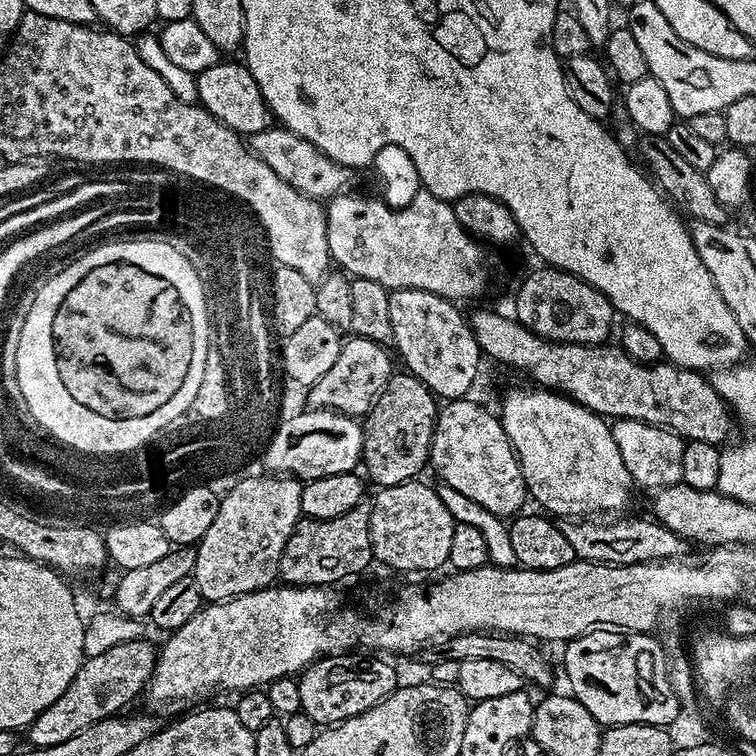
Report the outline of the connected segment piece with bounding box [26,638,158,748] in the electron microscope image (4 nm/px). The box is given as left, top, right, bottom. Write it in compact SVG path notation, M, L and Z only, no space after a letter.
M148 638L134 642L122 642L102 654L87 657L81 664L78 674L58 694L55 702L50 702L28 725L26 735L28 744L34 748L58 746L66 742L66 738L74 738L86 726L94 726L94 722L115 716L136 695L145 691L146 685L152 679L156 669L157 645L152 645Z

